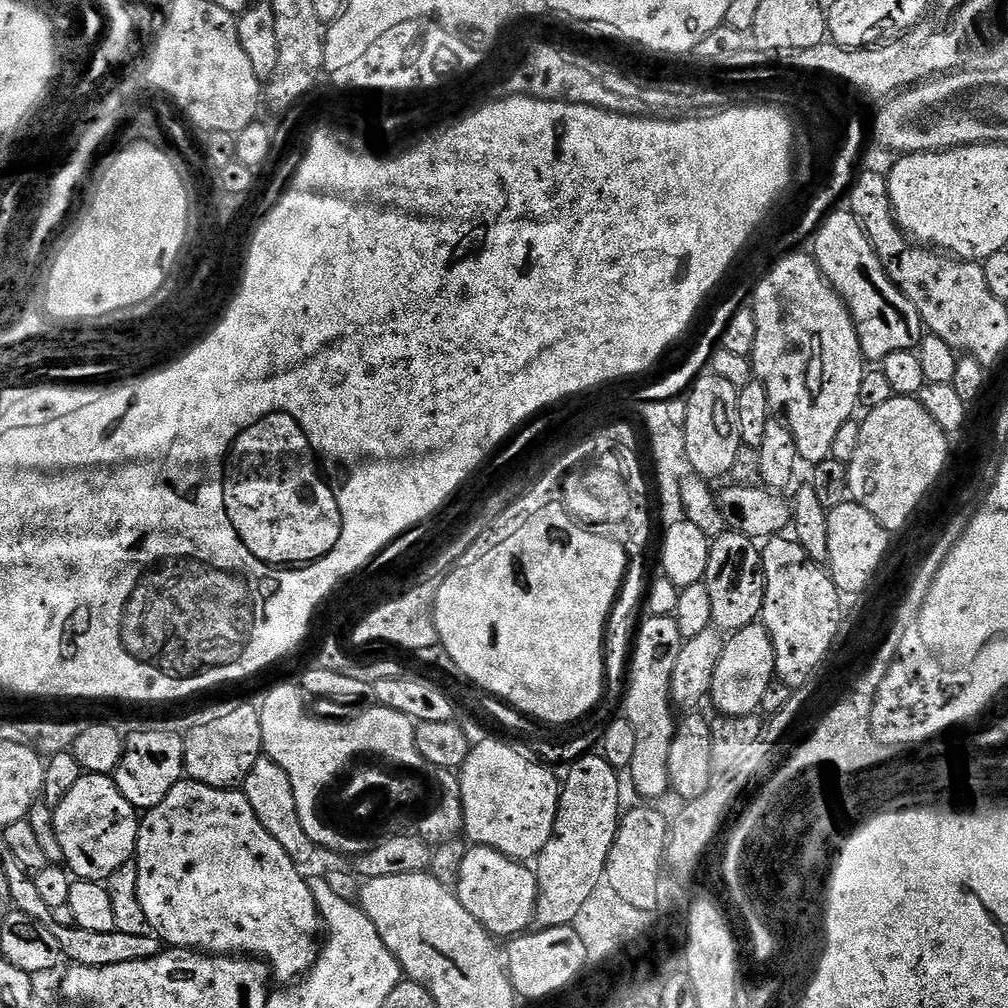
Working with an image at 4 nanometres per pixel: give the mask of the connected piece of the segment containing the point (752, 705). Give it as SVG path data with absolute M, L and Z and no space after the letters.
M757 622L731 633L724 641L722 658L718 658L718 670L714 670L714 682L710 693L710 704L722 716L751 716L757 711L766 690L774 683L776 663L774 642Z

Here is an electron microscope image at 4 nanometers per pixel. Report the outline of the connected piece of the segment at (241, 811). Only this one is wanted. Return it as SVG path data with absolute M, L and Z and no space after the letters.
M183 779L158 802L158 806L147 809L143 813L140 829L138 830L138 842L136 843L135 862L138 866L138 902L142 902L142 910L146 919L150 921L152 932L159 936L165 945L173 948L191 948L209 954L243 954L249 958L263 958L269 969L273 981L281 980L284 986L291 985L300 980L305 973L314 967L322 947L322 923L318 906L315 904L314 894L302 871L301 865L282 850L278 838L258 822L258 814L254 814L254 806L244 797L243 791L230 788L215 788L206 786L197 780Z

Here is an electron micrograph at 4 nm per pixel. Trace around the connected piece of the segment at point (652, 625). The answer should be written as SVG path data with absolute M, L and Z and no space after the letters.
M648 616L645 621L634 636L634 647L630 652L630 675L626 680L628 693L624 696L622 712L634 728L637 738L634 758L630 765L632 784L638 795L648 799L645 801L656 802L663 792L669 791L670 742L674 738L678 723L670 694L670 674L674 670L682 637L672 616Z

